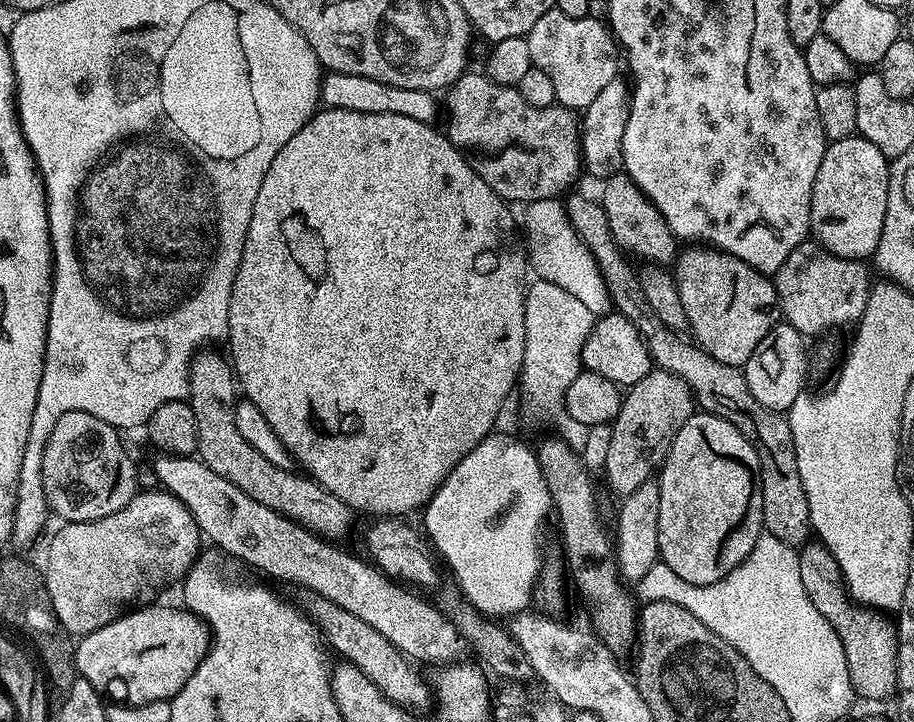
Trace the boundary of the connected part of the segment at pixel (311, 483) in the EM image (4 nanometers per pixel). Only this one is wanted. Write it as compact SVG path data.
M208 346L205 352L197 351L188 363L188 404L194 410L194 422L198 426L196 452L205 466L214 470L226 482L234 482L242 494L250 494L254 502L270 506L288 520L320 536L327 542L340 542L352 528L354 513L342 498L330 494L311 476L301 474L292 468L274 466L270 458L258 454L236 425L236 406L238 403L238 381L229 357Z

